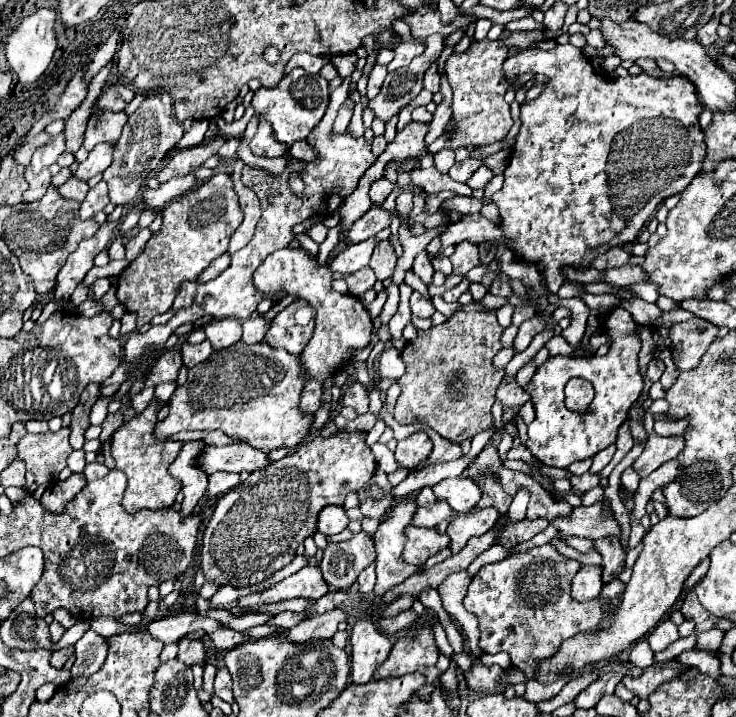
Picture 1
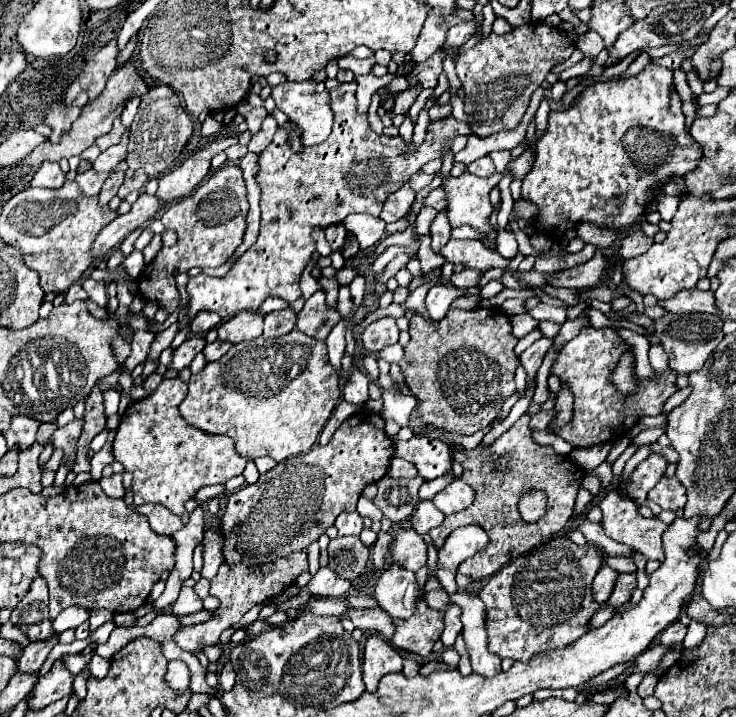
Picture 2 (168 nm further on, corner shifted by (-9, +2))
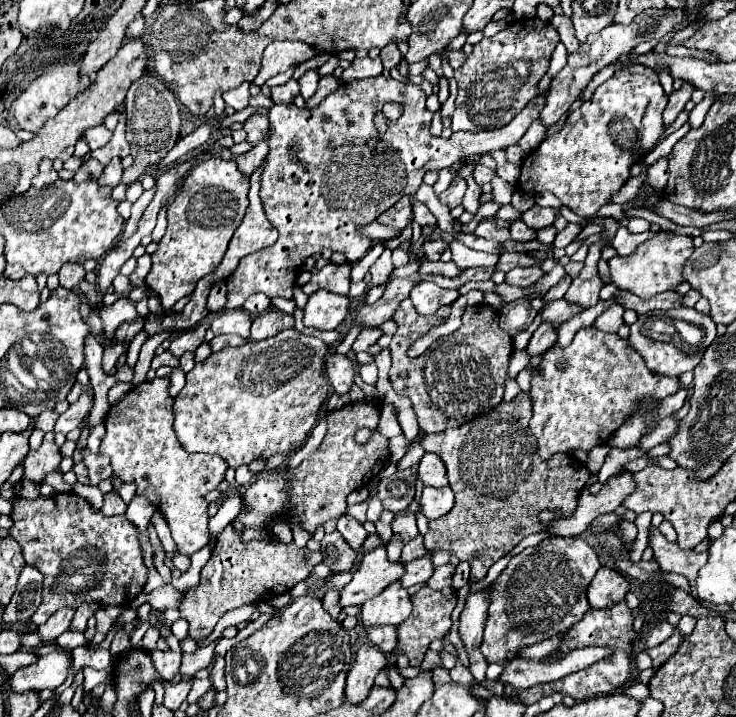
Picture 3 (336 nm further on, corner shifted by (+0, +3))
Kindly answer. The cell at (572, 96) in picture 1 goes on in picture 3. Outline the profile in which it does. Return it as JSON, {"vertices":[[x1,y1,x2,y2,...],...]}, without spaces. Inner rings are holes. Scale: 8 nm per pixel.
{"vertices":[[640,65,624,67,612,79,602,83,590,101,572,111,564,127,546,137,522,163,518,187,528,193,554,193,562,205,580,217,594,217,600,207,626,185,630,167,648,155,664,133,662,111,668,101,658,73,640,71]]}

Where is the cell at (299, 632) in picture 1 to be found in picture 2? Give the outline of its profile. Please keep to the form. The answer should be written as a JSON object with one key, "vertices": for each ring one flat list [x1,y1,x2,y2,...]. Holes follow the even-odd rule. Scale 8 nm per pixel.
{"vertices":[[355,608,349,610,347,616,351,618,351,622,355,624,355,628,363,630,363,632,377,632,385,638,393,638,395,634,395,624,389,618,389,614,385,614,385,610,381,608]]}

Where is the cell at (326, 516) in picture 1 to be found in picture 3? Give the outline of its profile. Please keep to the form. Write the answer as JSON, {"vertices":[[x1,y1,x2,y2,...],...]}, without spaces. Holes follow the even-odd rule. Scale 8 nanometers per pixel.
{"vertices":[[342,515,340,519,338,519,338,525,336,525,336,529,342,533,342,537,348,541,348,545,354,549,354,551,358,551,360,547,362,547,362,543,364,543,364,539,366,539,366,531,364,531,364,527,362,527,362,523,358,523,354,517,350,517,350,515]]}

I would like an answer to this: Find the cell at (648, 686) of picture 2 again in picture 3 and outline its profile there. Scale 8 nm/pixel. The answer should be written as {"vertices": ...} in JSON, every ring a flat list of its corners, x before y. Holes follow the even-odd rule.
{"vertices":[[632,683,630,687,626,687,624,691,622,691,624,695,628,695,628,697,632,697,632,699,646,699,648,697,648,685,644,685,644,683]]}

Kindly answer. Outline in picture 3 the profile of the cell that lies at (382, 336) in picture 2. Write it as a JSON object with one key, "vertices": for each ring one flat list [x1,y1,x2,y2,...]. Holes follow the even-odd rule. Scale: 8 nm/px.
{"vertices":[[368,327,368,329,362,329,362,333,360,333,358,339,354,341,352,349,354,349,356,353,358,353,358,351,368,351,380,337,382,337,380,327]]}

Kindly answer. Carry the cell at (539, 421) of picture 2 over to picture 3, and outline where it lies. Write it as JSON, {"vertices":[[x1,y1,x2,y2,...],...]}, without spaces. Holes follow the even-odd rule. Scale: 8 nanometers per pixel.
{"vertices":[[584,327,568,347,548,349,542,363,532,371,530,397,534,415,528,429,538,441,538,455,542,459,570,449,590,451,596,445,606,445,608,437,628,415,640,411,646,401,674,395,678,387,678,377,652,373,626,339,620,339,616,333]]}

